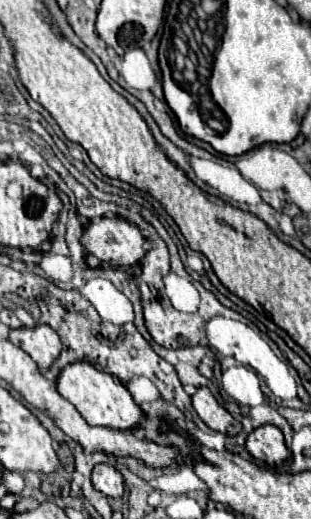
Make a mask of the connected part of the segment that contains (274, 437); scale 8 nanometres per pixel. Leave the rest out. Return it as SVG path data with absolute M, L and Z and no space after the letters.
M262 425L254 429L246 439L246 447L252 457L268 463L270 467L278 467L292 457L284 443L282 431L274 425Z

